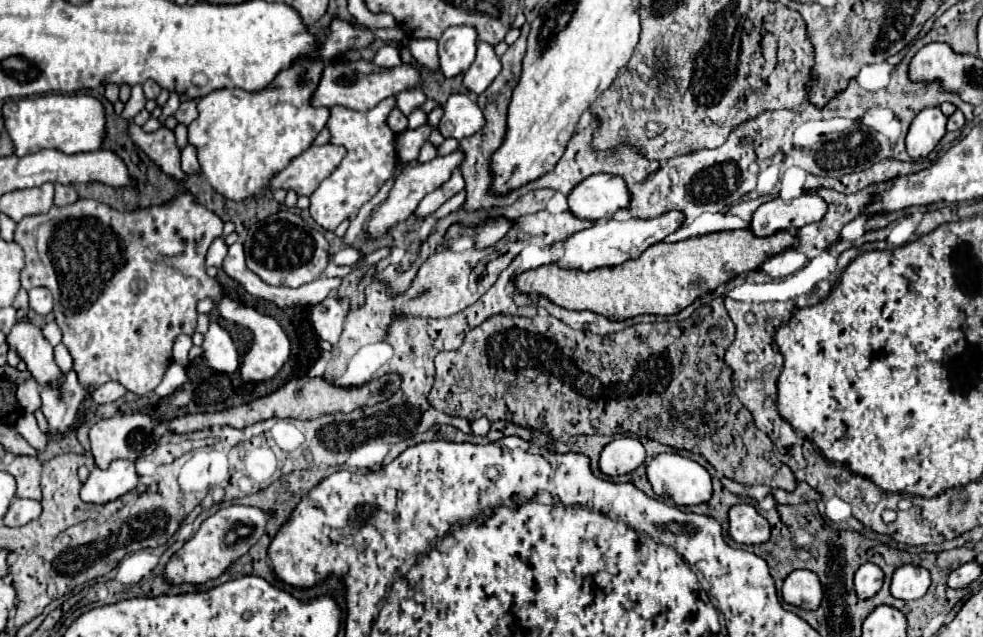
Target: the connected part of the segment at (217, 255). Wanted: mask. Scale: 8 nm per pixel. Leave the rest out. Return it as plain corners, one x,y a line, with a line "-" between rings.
217,238
217,240
211,244
209,252
207,252
207,262
205,262
205,264
207,264
207,266
217,266
217,268
221,268
221,262
223,262
225,254
227,254
227,246
225,246
223,238

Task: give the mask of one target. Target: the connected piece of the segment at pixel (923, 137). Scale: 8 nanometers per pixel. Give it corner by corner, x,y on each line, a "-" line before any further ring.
937,106
923,108
909,126
909,132
905,138
907,154
911,158
927,156
947,132
945,124
947,124
947,116

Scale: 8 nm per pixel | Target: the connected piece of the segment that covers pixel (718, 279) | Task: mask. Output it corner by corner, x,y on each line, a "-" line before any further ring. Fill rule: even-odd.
749,230
713,232
675,244
657,242
637,260
629,260
617,268
597,268
597,272
565,272
555,264
539,266
537,270
521,272
515,278
515,288
523,294
545,296
567,310
589,310
609,320
627,320
641,314
671,316
733,276
757,270
767,258
793,246
793,240
783,230
765,238
753,236

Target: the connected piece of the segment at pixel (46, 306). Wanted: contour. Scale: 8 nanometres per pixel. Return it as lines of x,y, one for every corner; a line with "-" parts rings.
31,288
29,290
29,306
37,312
37,314
49,314
53,310
53,296
47,288

